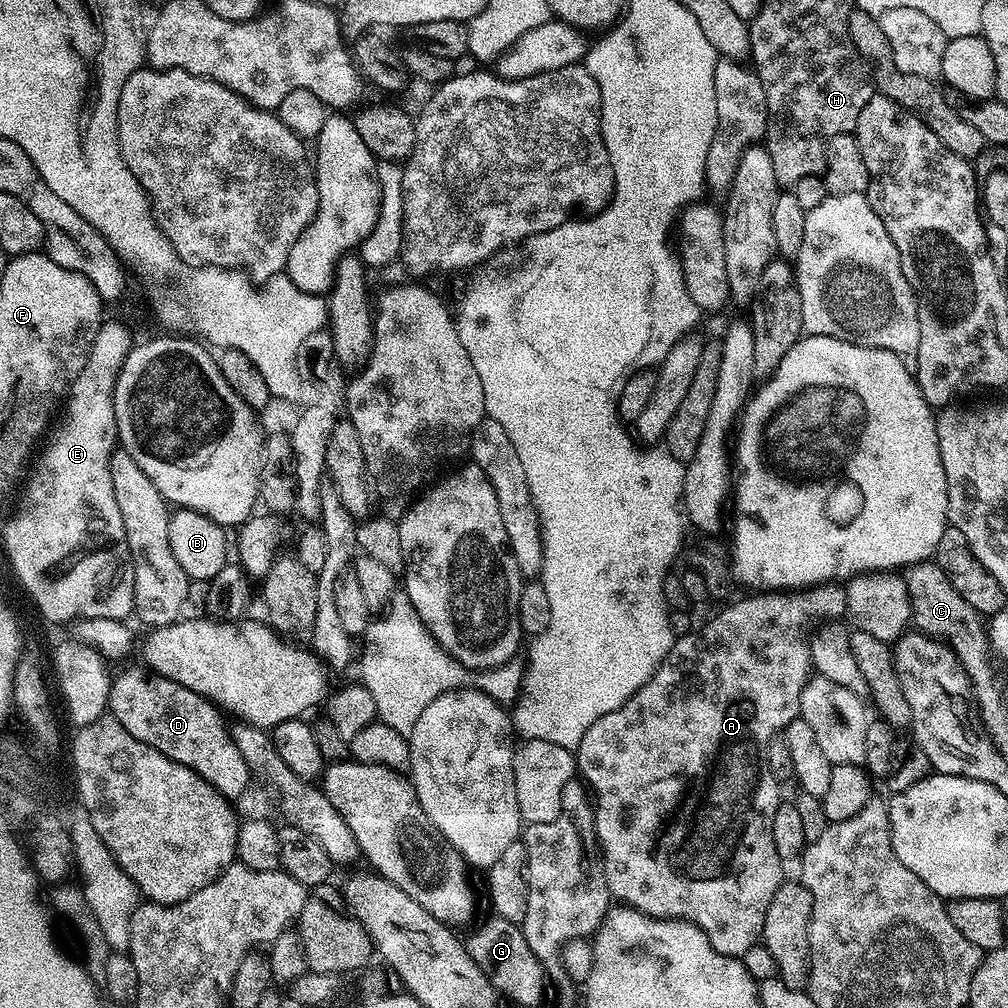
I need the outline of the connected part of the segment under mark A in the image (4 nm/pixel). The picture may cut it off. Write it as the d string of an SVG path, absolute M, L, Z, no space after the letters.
M836 582L814 586L799 594L748 594L745 600L726 605L701 628L699 625L690 634L675 637L672 648L654 675L629 700L622 702L618 710L602 714L602 718L598 718L598 722L582 734L582 742L574 749L575 767L594 801L594 840L604 859L604 881L613 901L635 908L646 916L653 916L655 920L690 922L698 926L706 938L710 938L710 946L714 946L714 950L723 956L742 958L746 950L761 943L766 926L766 909L770 907L774 894L778 894L778 886L786 879L785 861L780 860L778 850L774 850L774 810L778 810L782 803L782 784L774 778L774 774L770 774L766 750L770 738L781 735L784 727L800 715L802 690L814 672L808 631L815 624L823 625L835 621L840 615L843 617L847 611L846 591Z

